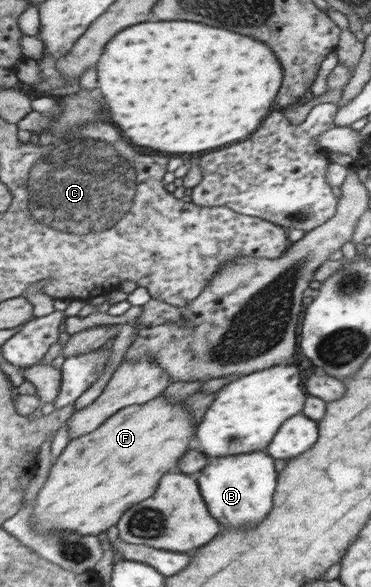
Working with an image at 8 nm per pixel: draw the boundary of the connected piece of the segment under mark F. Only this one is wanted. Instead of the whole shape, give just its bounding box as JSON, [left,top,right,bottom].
[32,396,194,536]

